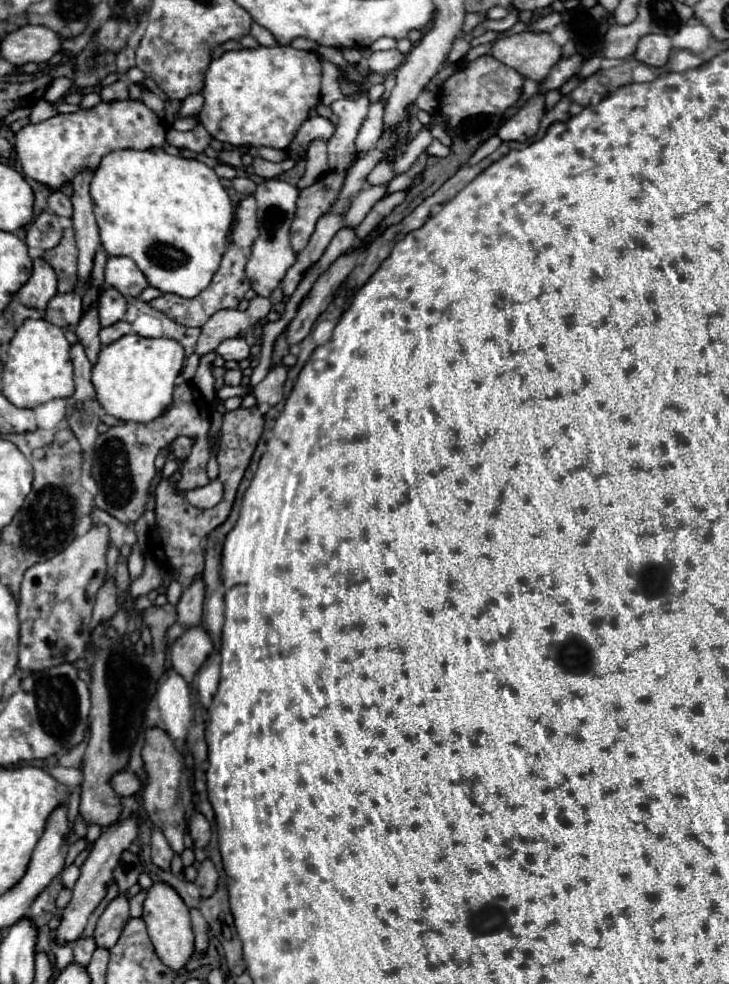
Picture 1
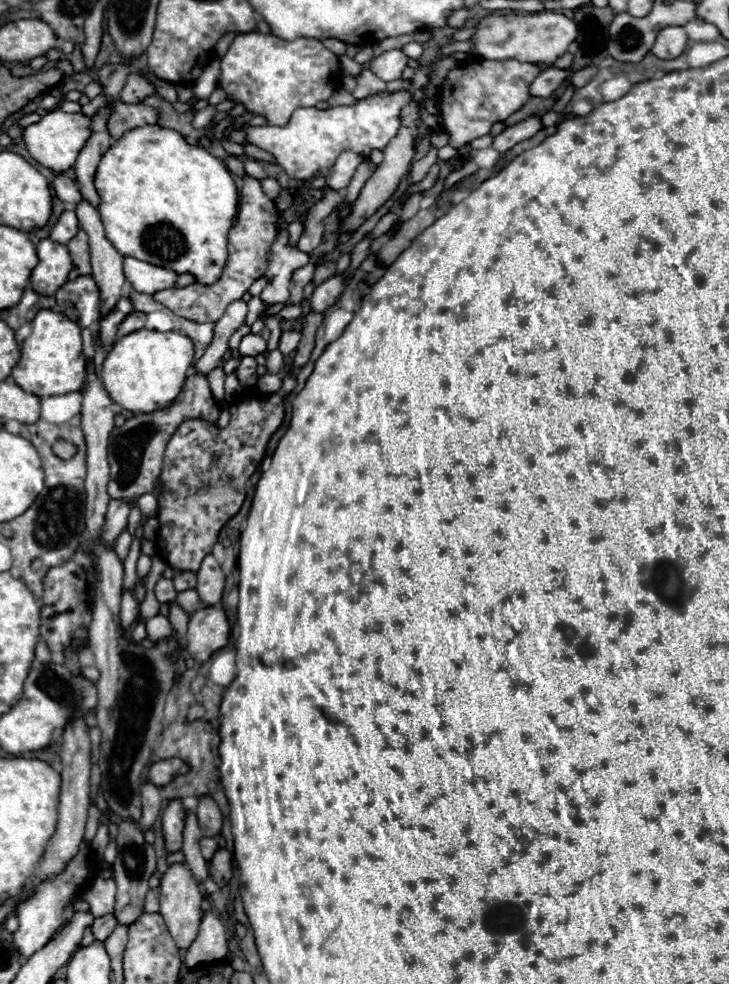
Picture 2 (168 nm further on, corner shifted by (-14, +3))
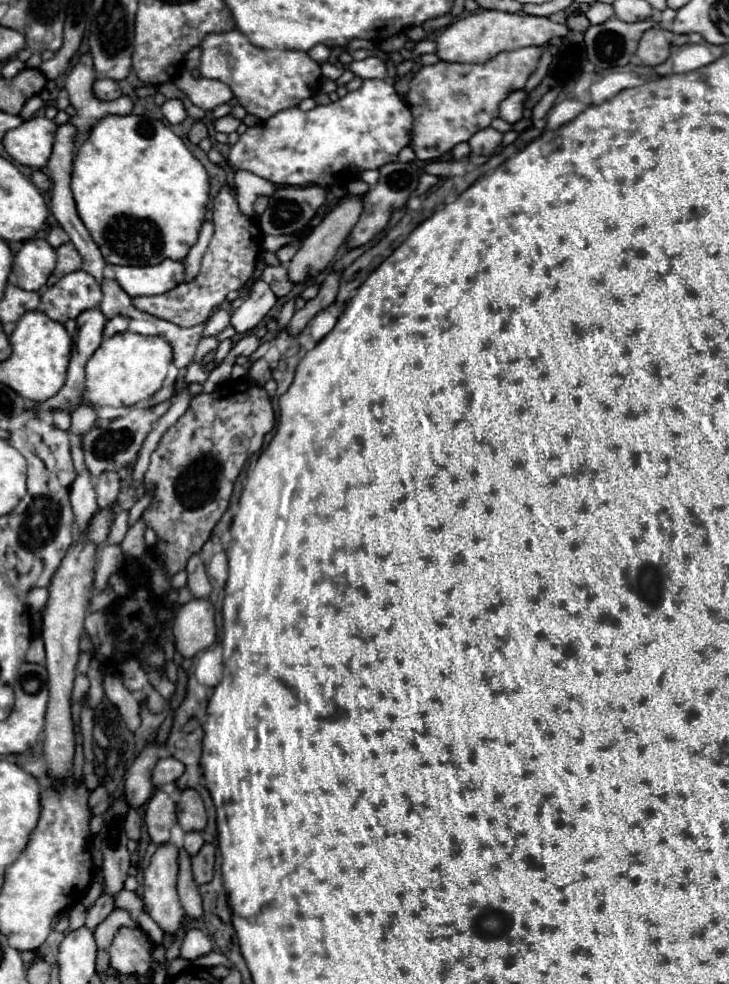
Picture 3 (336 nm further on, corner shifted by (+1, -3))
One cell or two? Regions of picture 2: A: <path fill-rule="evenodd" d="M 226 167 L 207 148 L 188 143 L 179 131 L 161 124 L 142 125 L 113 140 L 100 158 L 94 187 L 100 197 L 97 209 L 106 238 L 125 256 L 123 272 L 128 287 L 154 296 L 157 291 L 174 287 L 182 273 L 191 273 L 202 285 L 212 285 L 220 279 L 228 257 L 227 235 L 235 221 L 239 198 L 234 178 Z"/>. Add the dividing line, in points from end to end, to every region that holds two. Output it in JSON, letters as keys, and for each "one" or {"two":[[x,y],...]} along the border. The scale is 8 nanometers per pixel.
{"A":{"two":[[125,256],[134,256],[159,266],[171,268],[178,276]]}}

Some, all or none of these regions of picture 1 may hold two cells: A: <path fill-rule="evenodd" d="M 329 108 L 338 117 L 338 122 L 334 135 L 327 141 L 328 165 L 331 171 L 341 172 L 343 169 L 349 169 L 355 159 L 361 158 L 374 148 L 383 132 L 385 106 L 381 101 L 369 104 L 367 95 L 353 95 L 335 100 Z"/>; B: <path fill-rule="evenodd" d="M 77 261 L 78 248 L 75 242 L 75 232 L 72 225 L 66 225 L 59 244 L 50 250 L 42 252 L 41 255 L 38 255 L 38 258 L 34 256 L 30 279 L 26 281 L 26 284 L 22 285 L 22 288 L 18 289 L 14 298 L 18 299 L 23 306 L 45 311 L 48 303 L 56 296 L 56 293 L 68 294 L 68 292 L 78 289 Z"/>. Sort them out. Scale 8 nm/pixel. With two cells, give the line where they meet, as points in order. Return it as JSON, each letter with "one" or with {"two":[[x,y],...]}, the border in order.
{"A":{"two":[[370,104],[354,141],[354,153],[357,158]]},"B":{"two":[[41,255],[53,269],[56,277],[57,292]]}}

